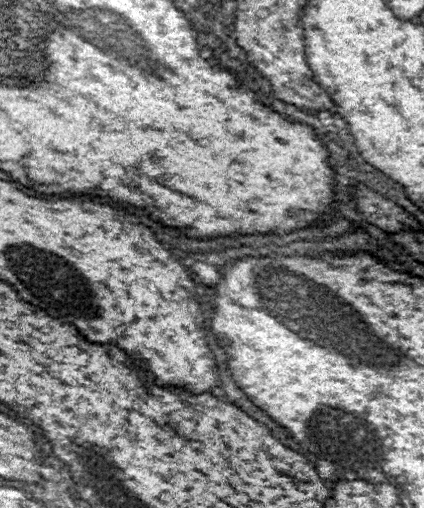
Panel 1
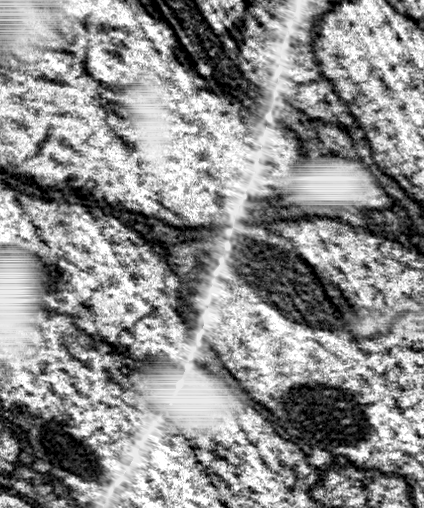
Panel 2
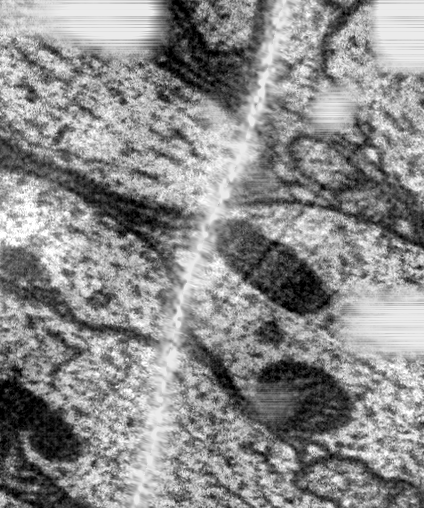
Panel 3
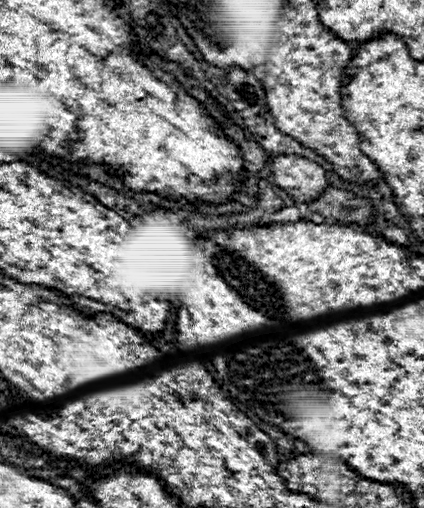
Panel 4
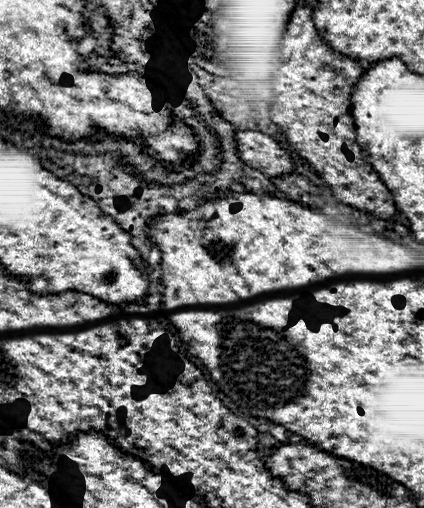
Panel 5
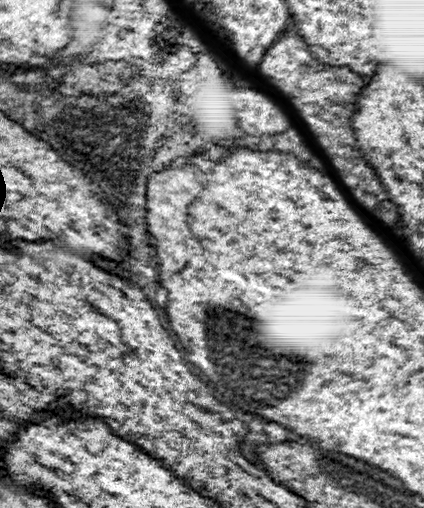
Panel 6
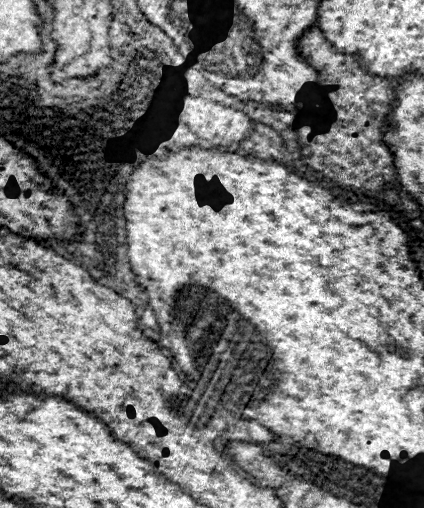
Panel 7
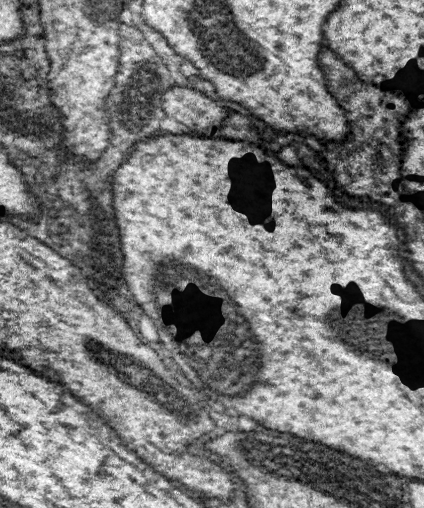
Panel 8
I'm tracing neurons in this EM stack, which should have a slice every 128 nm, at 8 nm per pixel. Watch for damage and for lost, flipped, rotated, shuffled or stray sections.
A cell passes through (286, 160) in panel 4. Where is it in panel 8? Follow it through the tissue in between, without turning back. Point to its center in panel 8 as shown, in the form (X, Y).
(187, 106)

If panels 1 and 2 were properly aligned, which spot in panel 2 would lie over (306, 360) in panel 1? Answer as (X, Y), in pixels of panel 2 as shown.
(309, 352)

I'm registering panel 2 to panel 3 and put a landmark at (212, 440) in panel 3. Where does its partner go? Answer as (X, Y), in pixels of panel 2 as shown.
(212, 441)

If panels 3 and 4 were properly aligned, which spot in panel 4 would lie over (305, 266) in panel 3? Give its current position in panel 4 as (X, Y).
(311, 301)

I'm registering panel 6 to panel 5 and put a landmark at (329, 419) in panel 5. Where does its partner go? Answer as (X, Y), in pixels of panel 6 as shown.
(339, 424)

